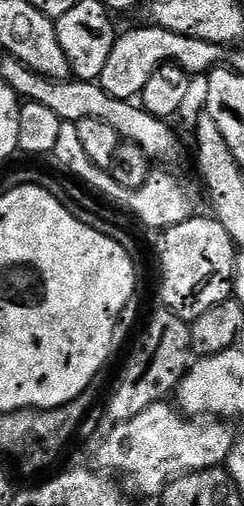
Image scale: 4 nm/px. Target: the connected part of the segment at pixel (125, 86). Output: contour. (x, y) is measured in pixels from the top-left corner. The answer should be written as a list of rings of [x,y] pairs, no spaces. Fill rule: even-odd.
[[[154,25],[146,26],[139,27],[136,31],[127,31],[124,35],[122,32],[116,38],[113,53],[109,53],[109,61],[105,61],[105,69],[97,80],[105,93],[129,100],[142,96],[145,81],[153,77],[153,69],[157,69],[162,63],[180,63],[192,77],[199,77],[199,74],[202,76],[210,73],[224,62],[224,48],[218,43],[185,37]]]

